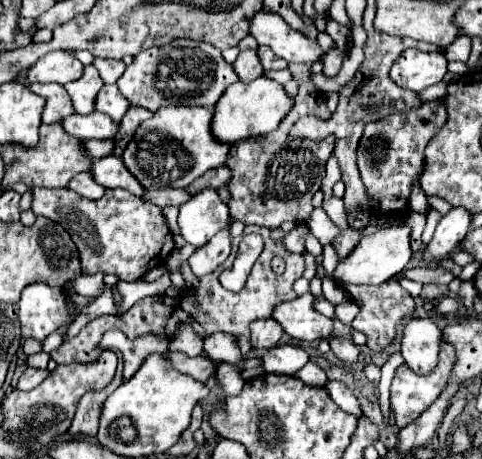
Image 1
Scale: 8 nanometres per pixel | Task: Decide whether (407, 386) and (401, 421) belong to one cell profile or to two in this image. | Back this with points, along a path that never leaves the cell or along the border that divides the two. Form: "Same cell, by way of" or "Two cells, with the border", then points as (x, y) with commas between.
Same cell, by way of (403, 404)

